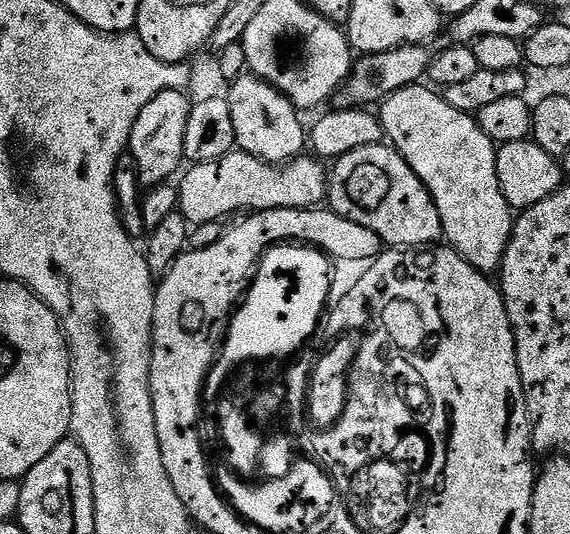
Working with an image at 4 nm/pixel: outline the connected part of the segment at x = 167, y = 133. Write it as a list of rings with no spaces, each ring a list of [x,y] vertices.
[[[185,90],[162,91],[155,99],[148,101],[148,105],[144,105],[144,109],[132,129],[128,151],[129,154],[134,154],[134,159],[138,162],[138,179],[143,183],[143,188],[149,189],[158,183],[173,180],[175,178],[173,175],[179,174],[178,166],[184,163],[184,133],[188,129],[188,117],[192,106],[192,99],[189,99],[186,94]]]

